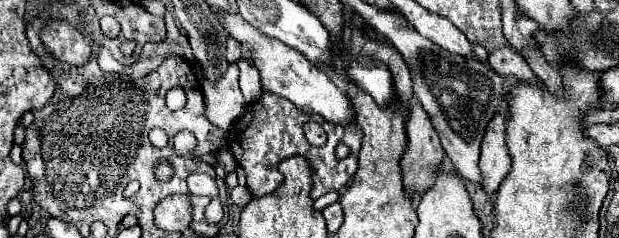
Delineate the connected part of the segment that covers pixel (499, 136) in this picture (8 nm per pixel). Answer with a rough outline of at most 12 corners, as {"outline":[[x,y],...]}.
{"outline":[[505,117],[489,121],[479,167],[483,191],[497,193],[511,171],[505,145]]}

